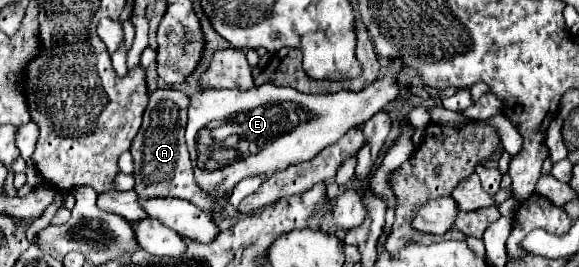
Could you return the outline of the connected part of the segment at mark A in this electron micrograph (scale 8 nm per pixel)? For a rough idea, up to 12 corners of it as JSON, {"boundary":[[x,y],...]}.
{"boundary":[[158,88],[130,148],[142,200],[208,212],[184,140],[188,96]]}

